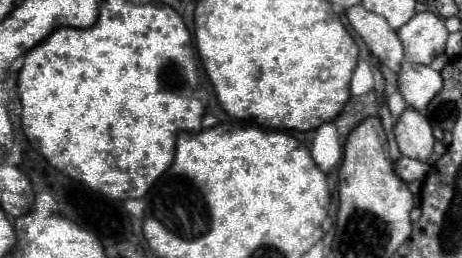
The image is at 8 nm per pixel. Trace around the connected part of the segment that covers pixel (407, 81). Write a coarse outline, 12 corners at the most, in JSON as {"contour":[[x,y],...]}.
{"contour":[[403,61],[397,87],[411,109],[425,111],[441,91],[441,73]]}

